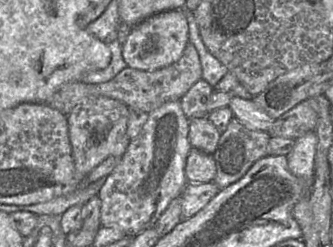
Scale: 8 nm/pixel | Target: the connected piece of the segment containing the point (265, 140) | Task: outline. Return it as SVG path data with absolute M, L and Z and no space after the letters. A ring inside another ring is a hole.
M233 117L227 129L221 133L213 154L216 164L216 176L213 182L222 190L239 181L256 161L268 155L270 139L268 133L249 129Z

